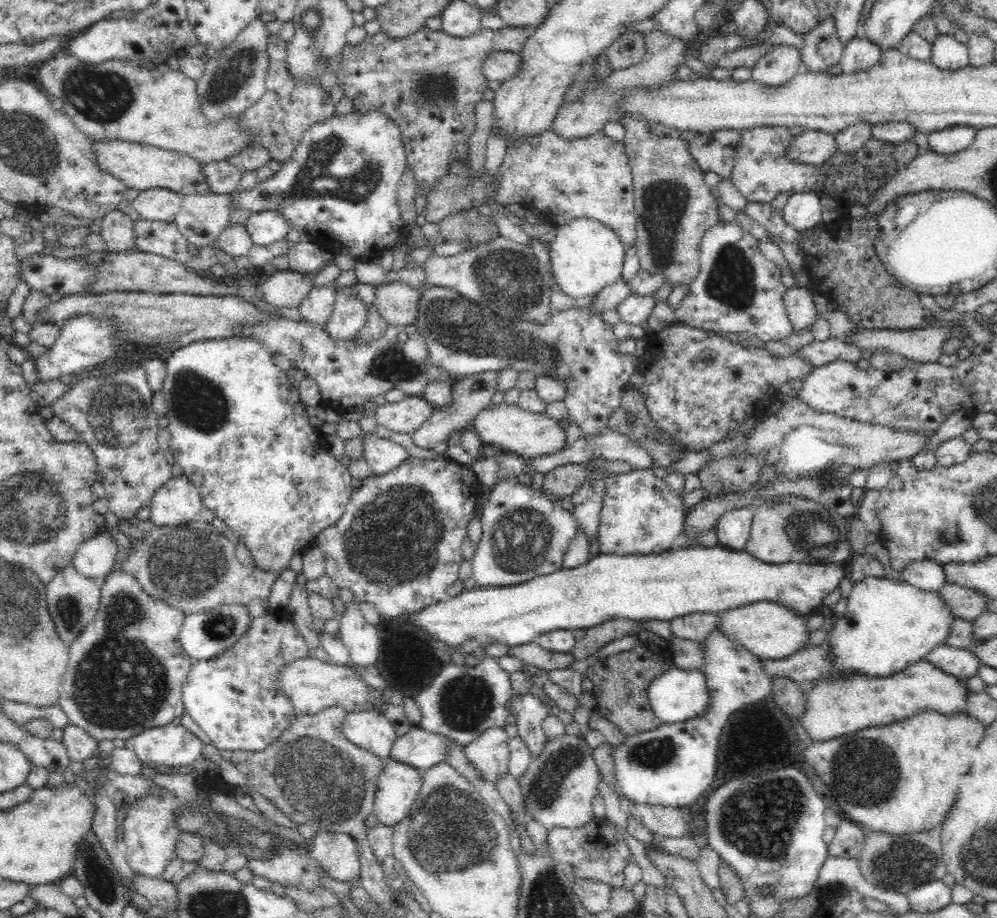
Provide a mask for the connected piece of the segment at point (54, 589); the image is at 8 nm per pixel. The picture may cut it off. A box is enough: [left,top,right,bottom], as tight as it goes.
[46,562,101,646]

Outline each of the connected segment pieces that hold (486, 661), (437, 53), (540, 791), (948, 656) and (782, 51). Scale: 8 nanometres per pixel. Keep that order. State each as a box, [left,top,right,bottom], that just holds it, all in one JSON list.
[[414,654,515,747],[336,24,540,198],[517,734,599,832],[922,644,981,680],[752,45,802,87]]

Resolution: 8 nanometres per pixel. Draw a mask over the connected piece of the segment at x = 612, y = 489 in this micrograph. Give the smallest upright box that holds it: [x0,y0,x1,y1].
[596,469,683,555]

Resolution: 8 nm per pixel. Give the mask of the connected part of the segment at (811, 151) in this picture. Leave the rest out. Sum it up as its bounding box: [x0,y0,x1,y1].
[786,129,836,167]

